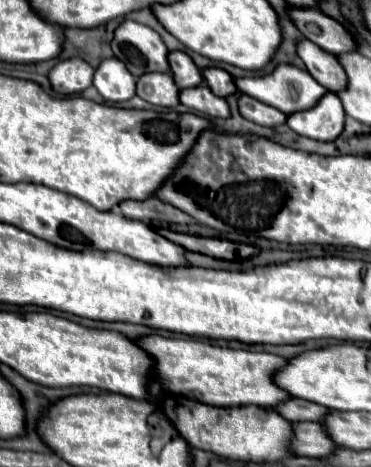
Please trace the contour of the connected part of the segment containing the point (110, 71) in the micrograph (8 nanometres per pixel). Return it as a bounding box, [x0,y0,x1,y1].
[94,58,136,102]

